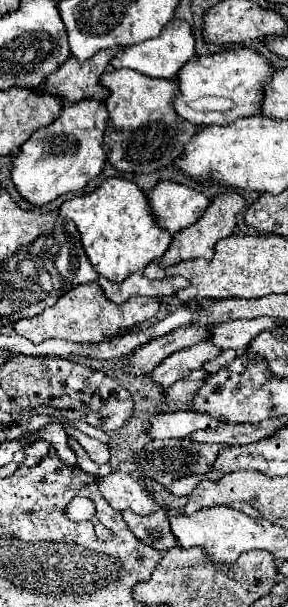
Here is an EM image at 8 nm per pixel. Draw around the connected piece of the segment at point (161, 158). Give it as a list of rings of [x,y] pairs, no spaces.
[[[136,70],[104,72],[100,84],[110,92],[106,104],[108,126],[104,130],[104,152],[108,162],[124,172],[152,174],[170,166],[184,150],[184,144],[198,132],[198,128],[182,120],[172,110],[176,80],[148,78]]]

